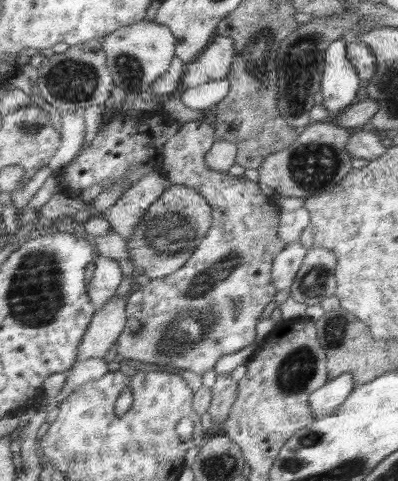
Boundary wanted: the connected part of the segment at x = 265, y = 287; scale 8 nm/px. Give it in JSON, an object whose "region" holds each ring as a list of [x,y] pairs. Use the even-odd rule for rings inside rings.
{"region":[[[205,108],[205,119],[203,121],[189,121],[189,123],[183,124],[183,127],[175,133],[174,137],[166,142],[163,149],[163,165],[161,169],[165,172],[166,180],[172,185],[183,185],[191,187],[198,191],[203,198],[213,208],[213,223],[210,231],[206,233],[205,239],[203,239],[198,246],[199,249],[195,249],[195,257],[190,257],[186,263],[175,273],[171,273],[169,276],[157,278],[151,280],[145,286],[135,287],[134,290],[127,296],[126,300],[126,314],[127,321],[124,325],[121,335],[118,335],[116,339],[117,353],[124,357],[125,360],[142,361],[143,363],[153,363],[157,367],[161,367],[159,371],[162,372],[180,372],[180,371],[194,371],[199,375],[213,369],[213,366],[219,361],[223,355],[229,355],[235,353],[251,343],[258,342],[258,325],[262,323],[263,317],[267,317],[267,309],[271,309],[271,301],[275,301],[275,297],[279,297],[279,288],[273,284],[273,264],[275,257],[278,256],[283,249],[287,248],[287,241],[280,237],[278,229],[280,228],[280,221],[282,219],[283,209],[279,208],[279,204],[276,204],[276,199],[266,190],[266,188],[259,184],[259,181],[249,181],[243,176],[237,178],[230,176],[227,173],[218,172],[212,170],[206,165],[206,154],[213,148],[216,140],[214,129],[216,128],[215,115],[211,113],[210,108]]]}

